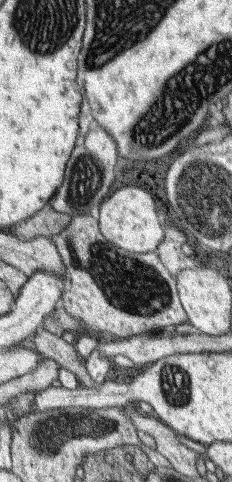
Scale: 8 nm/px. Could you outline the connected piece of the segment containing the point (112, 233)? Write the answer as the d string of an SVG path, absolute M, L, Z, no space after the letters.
M124 186L100 205L101 233L119 249L131 253L155 252L166 238L166 222L162 222L162 206L158 206L158 194L142 190L138 186Z

